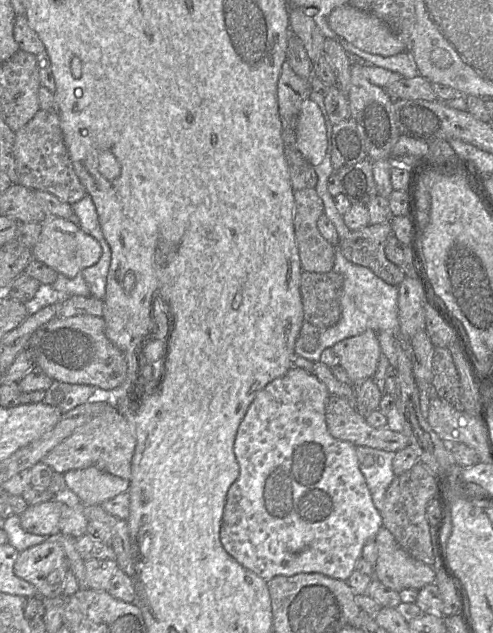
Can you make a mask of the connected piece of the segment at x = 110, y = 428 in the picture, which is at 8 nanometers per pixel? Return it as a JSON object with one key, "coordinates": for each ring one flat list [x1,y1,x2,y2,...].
{"coordinates":[[108,407,86,424,75,429,69,437,50,450,41,462,61,474,95,466,99,470,129,480,135,446,136,437,128,421,115,407]]}

